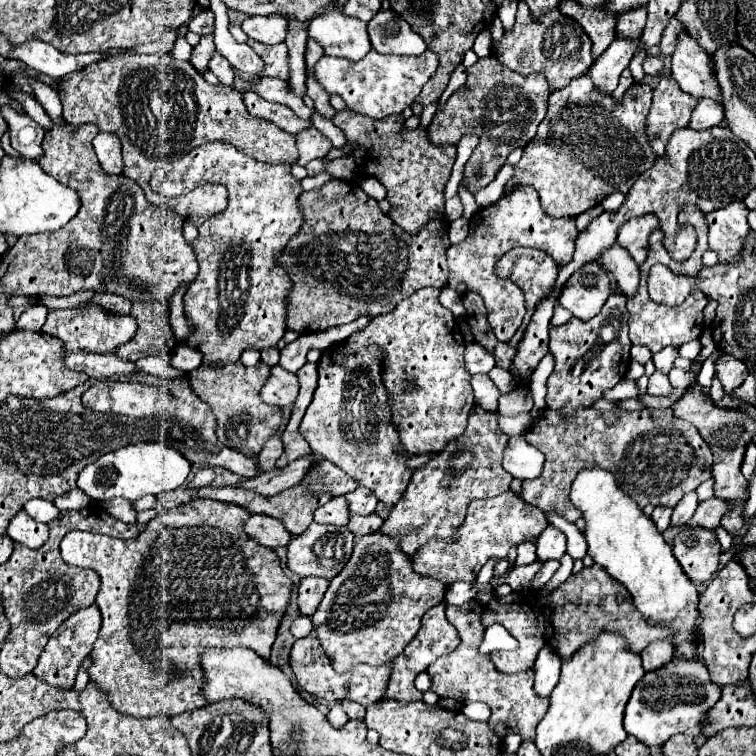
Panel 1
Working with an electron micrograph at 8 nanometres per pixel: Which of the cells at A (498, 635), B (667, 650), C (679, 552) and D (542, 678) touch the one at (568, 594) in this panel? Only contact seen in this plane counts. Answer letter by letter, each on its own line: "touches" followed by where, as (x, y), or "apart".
A: apart
B: touches (654, 640)
C: apart
D: touches (555, 651)

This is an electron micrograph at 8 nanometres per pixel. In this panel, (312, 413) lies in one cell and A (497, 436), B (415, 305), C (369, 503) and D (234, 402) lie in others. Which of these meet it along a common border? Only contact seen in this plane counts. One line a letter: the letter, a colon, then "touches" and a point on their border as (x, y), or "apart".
A: touches (404, 490)
B: touches (384, 389)
C: touches (370, 491)
D: apart

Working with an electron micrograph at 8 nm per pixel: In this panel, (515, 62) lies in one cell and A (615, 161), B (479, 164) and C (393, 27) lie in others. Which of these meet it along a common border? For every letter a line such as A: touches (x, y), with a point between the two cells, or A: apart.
A: touches (570, 81)
B: touches (521, 73)
C: apart

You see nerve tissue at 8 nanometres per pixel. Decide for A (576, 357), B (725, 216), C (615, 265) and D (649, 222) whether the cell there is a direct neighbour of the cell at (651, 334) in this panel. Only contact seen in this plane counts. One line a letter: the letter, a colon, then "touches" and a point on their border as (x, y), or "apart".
A: touches (627, 321)
B: touches (707, 231)
C: touches (637, 285)
D: touches (648, 245)

